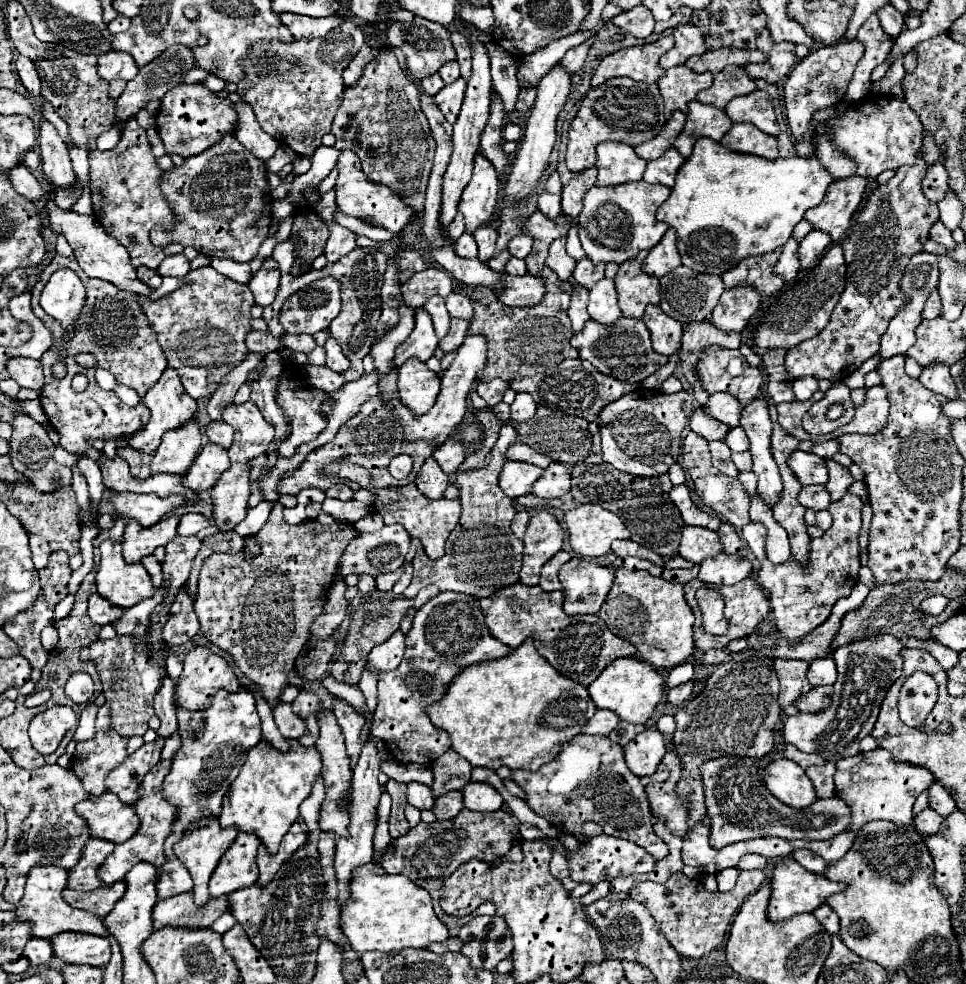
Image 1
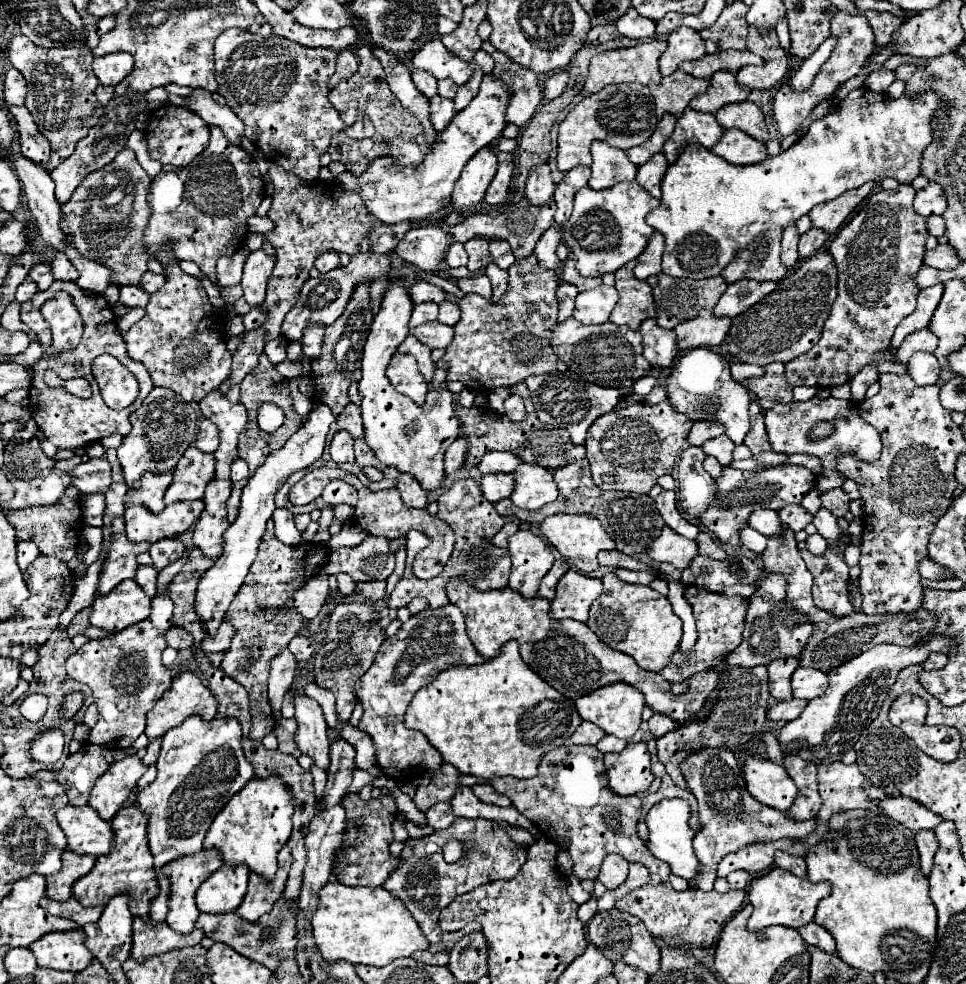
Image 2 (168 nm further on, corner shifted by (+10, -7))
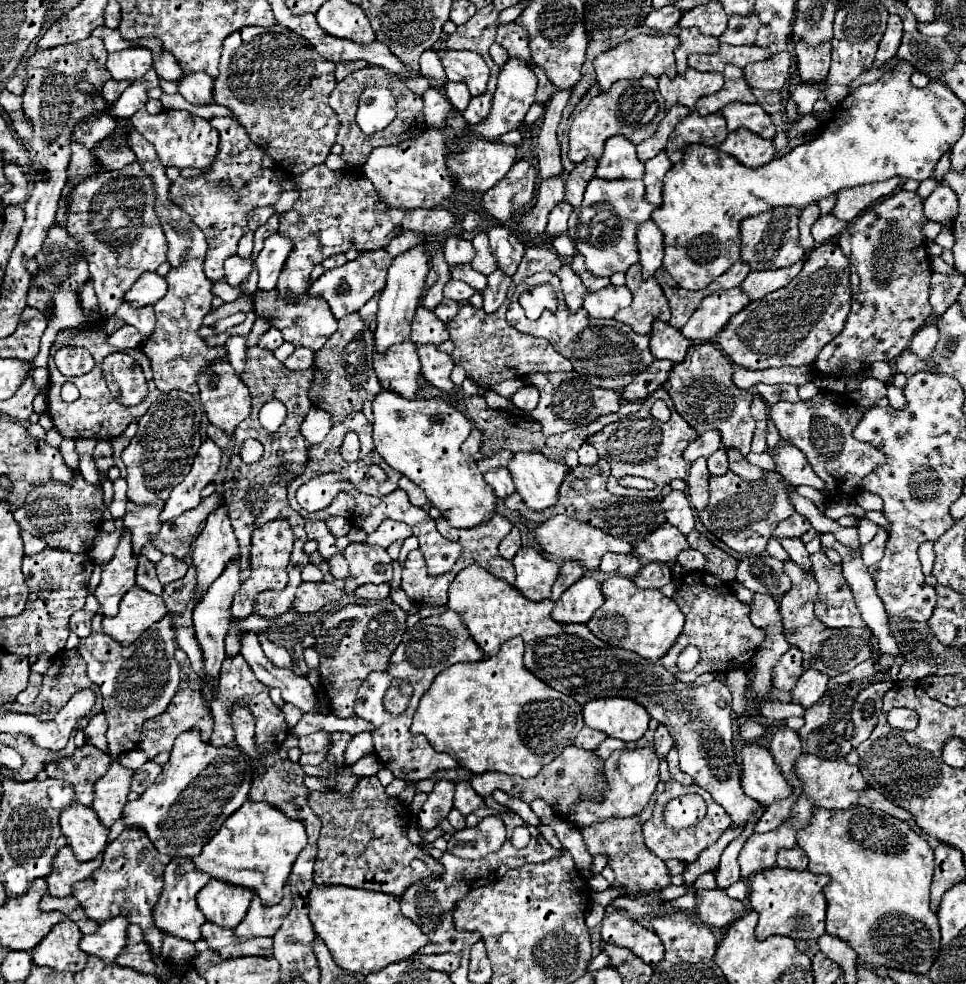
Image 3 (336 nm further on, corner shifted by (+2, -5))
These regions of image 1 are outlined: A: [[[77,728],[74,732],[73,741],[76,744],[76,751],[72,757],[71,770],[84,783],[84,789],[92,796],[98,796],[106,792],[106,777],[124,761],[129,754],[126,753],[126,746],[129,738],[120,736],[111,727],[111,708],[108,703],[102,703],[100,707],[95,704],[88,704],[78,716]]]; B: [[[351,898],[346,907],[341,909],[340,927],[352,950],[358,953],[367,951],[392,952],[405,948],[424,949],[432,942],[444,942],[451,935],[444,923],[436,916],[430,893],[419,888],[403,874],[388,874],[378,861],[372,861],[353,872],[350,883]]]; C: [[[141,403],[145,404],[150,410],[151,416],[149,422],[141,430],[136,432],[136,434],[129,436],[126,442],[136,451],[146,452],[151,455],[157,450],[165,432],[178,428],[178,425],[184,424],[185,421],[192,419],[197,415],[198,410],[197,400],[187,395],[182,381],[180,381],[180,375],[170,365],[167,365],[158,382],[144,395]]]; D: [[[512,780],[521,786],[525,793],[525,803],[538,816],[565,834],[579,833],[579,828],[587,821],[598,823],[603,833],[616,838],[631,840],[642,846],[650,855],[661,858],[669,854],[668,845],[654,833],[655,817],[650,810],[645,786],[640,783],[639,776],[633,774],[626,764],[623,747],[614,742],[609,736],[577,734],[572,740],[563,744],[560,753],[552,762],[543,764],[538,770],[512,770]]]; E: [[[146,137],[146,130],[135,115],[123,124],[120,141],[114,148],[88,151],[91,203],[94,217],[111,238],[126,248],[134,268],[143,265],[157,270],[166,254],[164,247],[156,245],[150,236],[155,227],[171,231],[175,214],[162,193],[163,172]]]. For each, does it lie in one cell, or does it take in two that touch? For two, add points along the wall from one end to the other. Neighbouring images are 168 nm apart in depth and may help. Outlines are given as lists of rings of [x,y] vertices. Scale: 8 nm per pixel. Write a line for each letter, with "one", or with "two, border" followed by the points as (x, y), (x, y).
A: two, border (98, 707), (94, 720), (94, 735), (89, 739), (78, 742)
B: one
C: one
D: one
E: one

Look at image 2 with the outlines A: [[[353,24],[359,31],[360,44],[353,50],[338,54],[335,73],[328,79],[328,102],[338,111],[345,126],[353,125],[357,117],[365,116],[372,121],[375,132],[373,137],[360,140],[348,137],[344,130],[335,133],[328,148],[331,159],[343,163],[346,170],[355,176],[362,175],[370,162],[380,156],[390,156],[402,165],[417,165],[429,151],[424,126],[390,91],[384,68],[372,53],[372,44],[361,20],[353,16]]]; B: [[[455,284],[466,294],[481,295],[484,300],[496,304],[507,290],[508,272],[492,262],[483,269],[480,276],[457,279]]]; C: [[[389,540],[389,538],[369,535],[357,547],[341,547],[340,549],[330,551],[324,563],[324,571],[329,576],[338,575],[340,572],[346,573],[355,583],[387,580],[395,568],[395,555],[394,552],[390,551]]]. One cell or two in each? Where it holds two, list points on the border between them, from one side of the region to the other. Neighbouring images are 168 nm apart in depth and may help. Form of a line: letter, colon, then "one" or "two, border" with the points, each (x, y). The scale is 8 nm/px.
A: two, border (353, 50), (358, 59), (355, 73), (347, 78), (342, 78), (330, 89)
B: two, border (483, 274), (490, 282), (491, 301)
C: one

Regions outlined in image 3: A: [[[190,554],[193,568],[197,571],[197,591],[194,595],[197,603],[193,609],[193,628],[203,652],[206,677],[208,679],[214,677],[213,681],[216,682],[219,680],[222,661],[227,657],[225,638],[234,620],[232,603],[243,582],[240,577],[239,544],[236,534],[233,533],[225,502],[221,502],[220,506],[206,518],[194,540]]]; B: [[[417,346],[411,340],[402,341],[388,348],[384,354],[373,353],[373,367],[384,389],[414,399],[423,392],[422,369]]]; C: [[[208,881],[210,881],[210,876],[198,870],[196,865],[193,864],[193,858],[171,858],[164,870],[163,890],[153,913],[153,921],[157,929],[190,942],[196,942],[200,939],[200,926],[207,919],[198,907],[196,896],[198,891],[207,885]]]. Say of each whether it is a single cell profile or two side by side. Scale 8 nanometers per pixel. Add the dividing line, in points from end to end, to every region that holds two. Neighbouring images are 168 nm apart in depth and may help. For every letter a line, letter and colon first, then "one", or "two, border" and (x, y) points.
A: two, border (238, 558), (231, 559), (225, 565), (220, 574), (203, 592), (199, 600)
B: one
C: one

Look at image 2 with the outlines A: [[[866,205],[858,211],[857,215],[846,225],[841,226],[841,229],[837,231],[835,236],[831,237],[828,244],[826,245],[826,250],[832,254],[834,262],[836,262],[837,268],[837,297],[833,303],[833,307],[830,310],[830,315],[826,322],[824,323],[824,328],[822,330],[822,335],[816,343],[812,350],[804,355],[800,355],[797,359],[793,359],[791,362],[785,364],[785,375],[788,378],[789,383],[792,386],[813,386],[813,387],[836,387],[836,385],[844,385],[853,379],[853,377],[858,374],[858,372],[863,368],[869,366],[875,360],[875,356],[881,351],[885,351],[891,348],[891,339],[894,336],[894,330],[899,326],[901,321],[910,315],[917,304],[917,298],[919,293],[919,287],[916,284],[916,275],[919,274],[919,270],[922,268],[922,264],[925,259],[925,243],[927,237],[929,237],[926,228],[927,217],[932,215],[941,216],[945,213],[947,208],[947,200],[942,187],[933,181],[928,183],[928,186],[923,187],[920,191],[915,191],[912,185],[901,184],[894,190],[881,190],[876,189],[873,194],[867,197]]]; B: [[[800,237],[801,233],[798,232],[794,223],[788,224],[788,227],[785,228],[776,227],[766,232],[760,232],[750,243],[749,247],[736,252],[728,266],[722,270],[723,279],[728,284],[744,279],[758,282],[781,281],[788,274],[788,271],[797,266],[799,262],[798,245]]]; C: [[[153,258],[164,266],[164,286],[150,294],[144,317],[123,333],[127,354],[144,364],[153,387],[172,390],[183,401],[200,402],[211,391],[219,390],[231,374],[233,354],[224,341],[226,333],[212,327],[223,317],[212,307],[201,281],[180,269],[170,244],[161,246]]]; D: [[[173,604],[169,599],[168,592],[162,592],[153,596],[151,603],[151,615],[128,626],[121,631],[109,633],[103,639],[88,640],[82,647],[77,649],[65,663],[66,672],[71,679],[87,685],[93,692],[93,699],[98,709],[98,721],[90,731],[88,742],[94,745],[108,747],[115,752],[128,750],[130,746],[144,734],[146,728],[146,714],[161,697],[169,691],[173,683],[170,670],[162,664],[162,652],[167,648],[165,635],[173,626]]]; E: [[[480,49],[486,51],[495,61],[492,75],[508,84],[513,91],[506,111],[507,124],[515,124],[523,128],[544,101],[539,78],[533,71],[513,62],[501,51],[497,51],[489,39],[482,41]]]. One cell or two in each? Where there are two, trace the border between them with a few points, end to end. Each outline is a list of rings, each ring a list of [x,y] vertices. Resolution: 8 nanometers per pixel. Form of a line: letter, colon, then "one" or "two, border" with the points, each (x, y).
A: two, border (916, 191), (912, 207), (918, 214), (926, 218)
B: two, border (783, 228), (780, 239), (780, 259), (789, 269)
C: one
D: one
E: one

